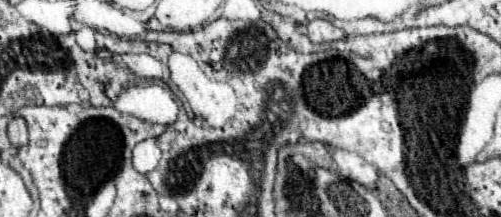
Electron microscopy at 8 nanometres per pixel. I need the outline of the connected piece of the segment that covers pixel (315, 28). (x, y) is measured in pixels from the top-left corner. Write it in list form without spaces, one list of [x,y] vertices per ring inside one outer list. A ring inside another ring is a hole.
[[[314,19],[308,23],[308,37],[312,43],[322,43],[322,41],[336,41],[344,37],[344,31],[338,29],[332,21],[328,19]]]

